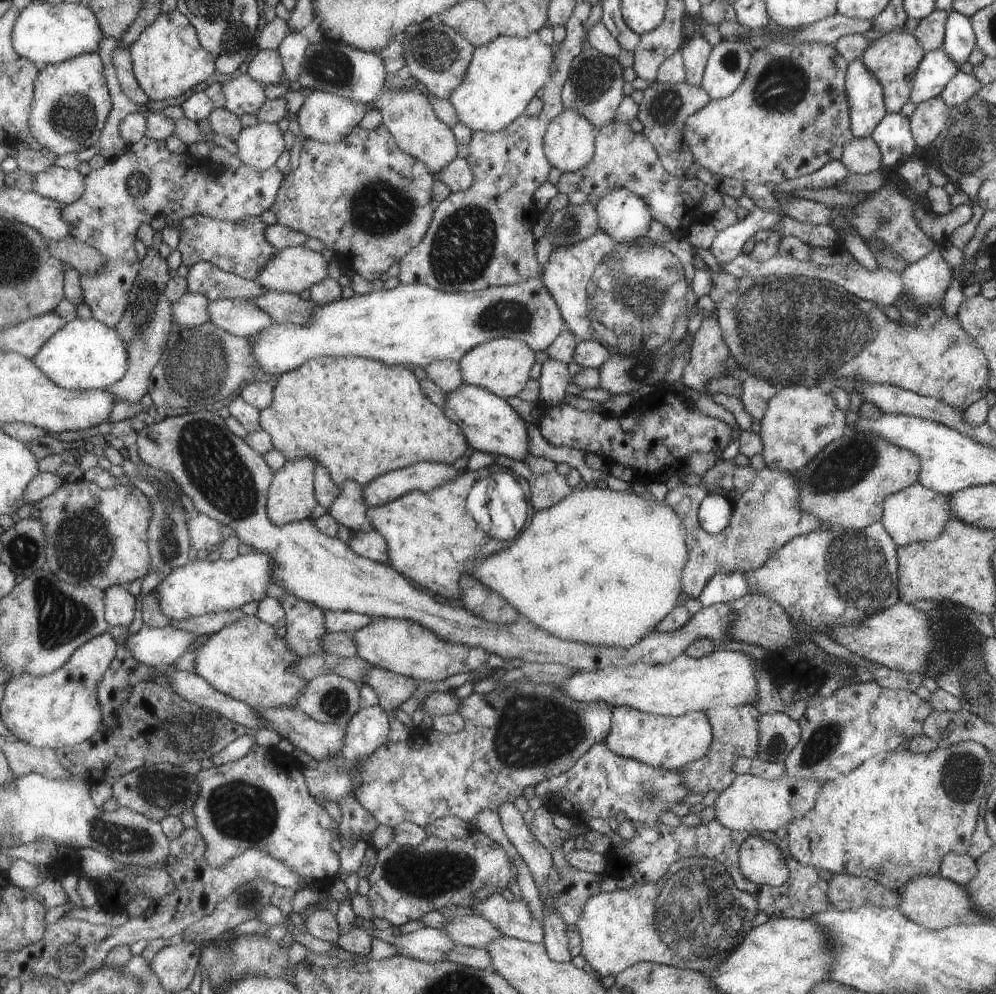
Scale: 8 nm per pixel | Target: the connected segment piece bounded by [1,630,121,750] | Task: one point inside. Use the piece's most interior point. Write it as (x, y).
(63, 709)

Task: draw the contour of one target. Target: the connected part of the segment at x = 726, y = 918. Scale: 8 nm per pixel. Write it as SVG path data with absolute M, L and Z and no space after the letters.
M688 857L672 864L667 875L655 884L636 883L626 890L598 892L590 896L574 926L582 941L581 954L600 978L618 975L643 961L705 972L722 964L744 936L748 936L754 926L752 918L758 914L758 905L755 896L735 885L724 864L706 857Z

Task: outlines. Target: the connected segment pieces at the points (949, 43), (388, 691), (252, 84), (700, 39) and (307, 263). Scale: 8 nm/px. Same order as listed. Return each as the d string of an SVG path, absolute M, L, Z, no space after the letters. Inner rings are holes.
M952 12L947 19L943 50L955 60L958 66L968 62L976 45L974 26L971 18Z
M368 668L368 672L362 676L363 684L368 684L378 696L379 706L393 712L399 708L416 690L418 682L415 679L395 674L382 668Z
M248 73L240 75L222 85L226 98L225 108L237 117L244 114L256 115L264 104L264 85L254 80Z
M696 35L688 38L688 43L682 48L682 59L686 70L686 81L693 86L701 86L712 44L704 36Z
M301 246L278 249L276 256L258 272L254 278L256 284L260 284L266 290L276 290L277 292L290 292L300 295L300 292L307 291L312 284L324 280L328 276L328 262L320 252L314 252Z

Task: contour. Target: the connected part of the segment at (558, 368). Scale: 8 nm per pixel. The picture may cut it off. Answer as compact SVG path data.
M555 359L546 360L542 364L542 374L538 380L541 387L540 399L548 408L563 403L565 389L571 383L566 363Z

